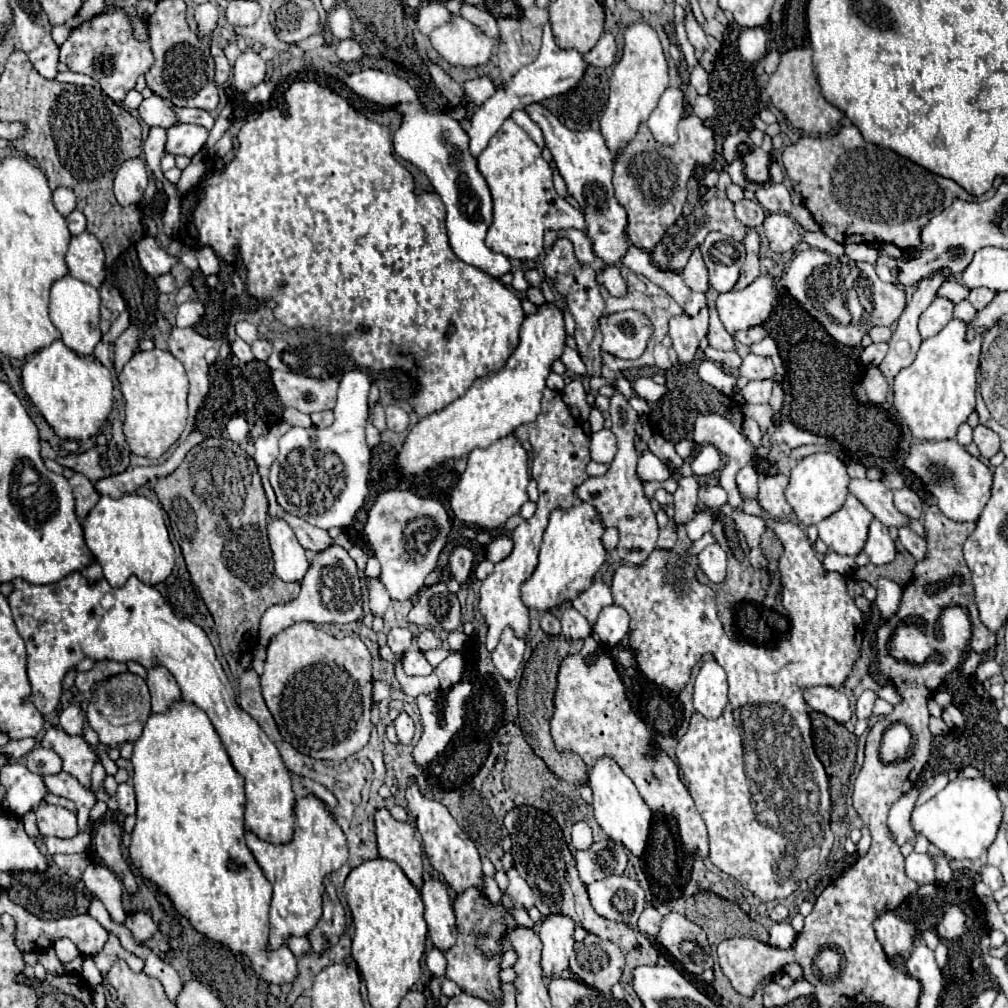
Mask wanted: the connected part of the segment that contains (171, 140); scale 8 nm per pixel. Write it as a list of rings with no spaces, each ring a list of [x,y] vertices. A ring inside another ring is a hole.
[[[179,124],[167,130],[167,152],[177,156],[195,156],[207,142],[209,130],[199,124]]]

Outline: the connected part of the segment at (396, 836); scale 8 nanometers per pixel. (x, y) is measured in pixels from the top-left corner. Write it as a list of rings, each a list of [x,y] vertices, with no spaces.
[[[379,808],[375,812],[375,832],[377,832],[377,848],[379,856],[393,860],[401,866],[405,876],[421,888],[423,884],[423,864],[421,864],[421,844],[415,838],[415,830],[409,824],[397,822],[387,808]]]

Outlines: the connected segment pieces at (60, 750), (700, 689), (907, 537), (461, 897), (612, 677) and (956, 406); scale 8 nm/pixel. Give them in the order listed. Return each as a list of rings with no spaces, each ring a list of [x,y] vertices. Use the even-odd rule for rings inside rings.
[[[49,728],[41,746],[51,748],[63,760],[63,770],[75,776],[87,790],[91,788],[91,768],[97,762],[97,756],[81,736],[67,736],[61,728]]]
[[[707,660],[695,678],[693,690],[695,710],[701,712],[705,718],[717,718],[727,706],[727,702],[729,698],[725,670],[715,660]]]
[[[909,526],[899,528],[899,542],[915,556],[915,560],[923,560],[925,552],[927,552],[925,540],[921,536],[917,536]]]
[[[515,868],[509,870],[509,886],[503,892],[503,898],[499,904],[491,902],[477,888],[467,888],[461,894],[457,894],[457,898],[453,902],[453,912],[457,918],[457,924],[455,924],[457,942],[445,952],[445,958],[447,958],[445,978],[455,982],[461,988],[461,992],[499,1006],[501,1004],[501,984],[503,984],[499,978],[499,972],[501,972],[499,964],[503,958],[501,940],[509,930],[517,928],[517,920],[511,916],[511,910],[529,910],[533,904],[535,904],[535,896]]]
[[[585,640],[585,646],[577,654],[569,654],[557,676],[555,708],[551,716],[551,736],[559,752],[573,752],[583,758],[591,768],[599,758],[613,758],[619,768],[633,780],[641,798],[655,814],[665,814],[677,820],[683,850],[687,854],[709,858],[709,840],[703,818],[699,816],[693,798],[677,774],[677,764],[661,748],[651,748],[651,732],[641,718],[635,716],[627,698],[625,686],[613,666],[613,660],[605,656],[597,642]]]
[[[951,320],[939,334],[921,342],[921,348],[911,366],[903,368],[893,380],[893,408],[897,410],[899,422],[909,428],[909,432],[919,440],[947,440],[955,438],[957,428],[967,420],[975,410],[975,388],[977,388],[977,368],[981,352],[981,336],[975,336],[973,342],[965,340],[967,324],[961,320]]]

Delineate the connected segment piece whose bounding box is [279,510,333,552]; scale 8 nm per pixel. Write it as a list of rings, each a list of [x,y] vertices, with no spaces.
[[[281,510],[279,518],[283,518],[293,528],[293,532],[295,532],[295,536],[303,548],[311,548],[311,550],[319,552],[319,548],[327,548],[327,544],[333,544],[333,540],[329,538],[329,534],[325,530],[305,522],[299,516],[293,516],[293,514]]]

